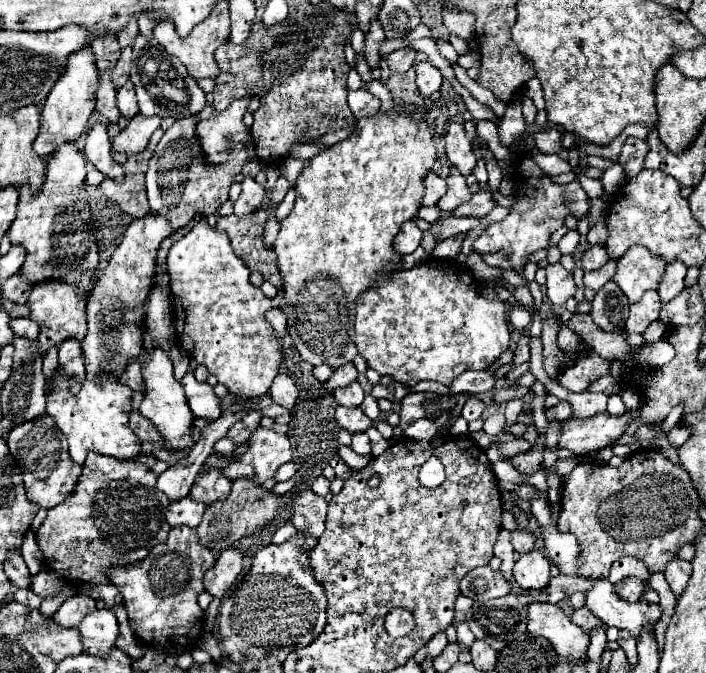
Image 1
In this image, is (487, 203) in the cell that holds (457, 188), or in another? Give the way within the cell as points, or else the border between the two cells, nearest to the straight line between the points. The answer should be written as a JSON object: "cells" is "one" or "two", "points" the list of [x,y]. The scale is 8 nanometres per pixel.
{"cells":"two","points":[[451,213],[454,209],[456,209],[456,207],[462,205],[462,203],[467,203],[468,201],[470,201],[473,195]]}

